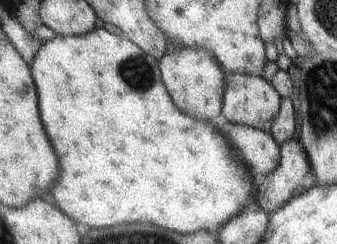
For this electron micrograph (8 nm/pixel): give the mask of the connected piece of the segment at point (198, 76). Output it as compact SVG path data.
M203 47L175 49L160 59L160 70L171 99L174 99L175 105L178 105L183 113L191 115L197 121L209 121L209 123L222 116L226 73L221 69L219 61L207 49Z

